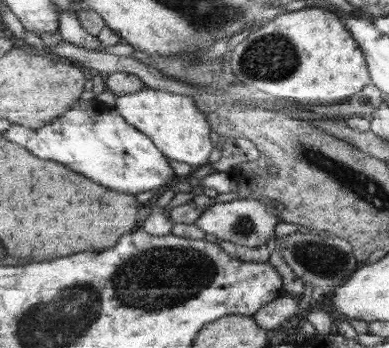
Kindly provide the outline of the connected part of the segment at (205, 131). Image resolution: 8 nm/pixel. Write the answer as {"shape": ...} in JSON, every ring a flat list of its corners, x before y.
{"shape":[[152,87,116,98,116,109,131,125,145,132,171,159,185,162,193,169,204,166,214,152,212,125,195,97,182,96]]}

